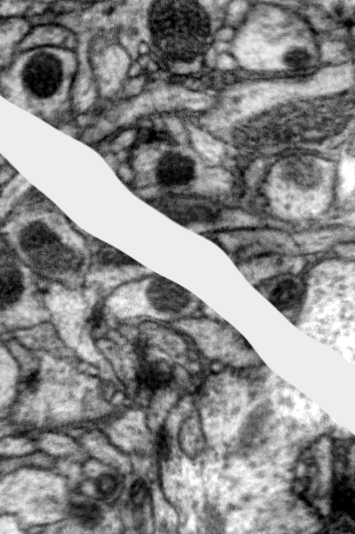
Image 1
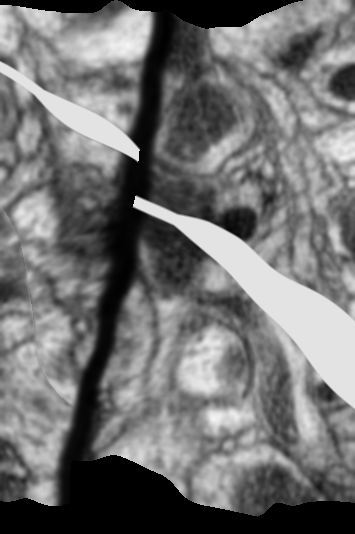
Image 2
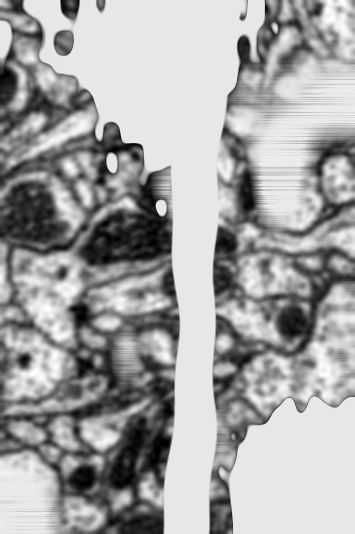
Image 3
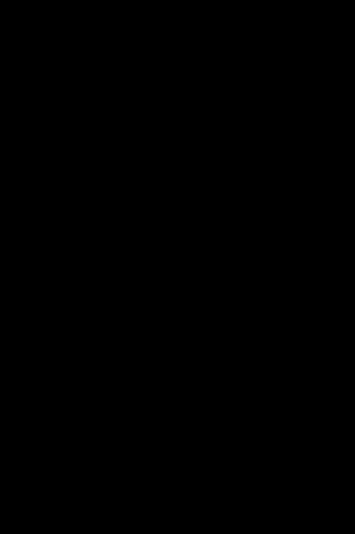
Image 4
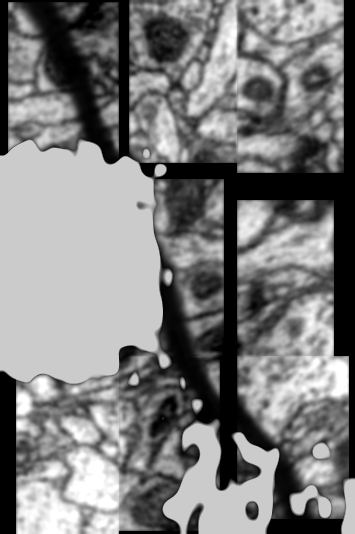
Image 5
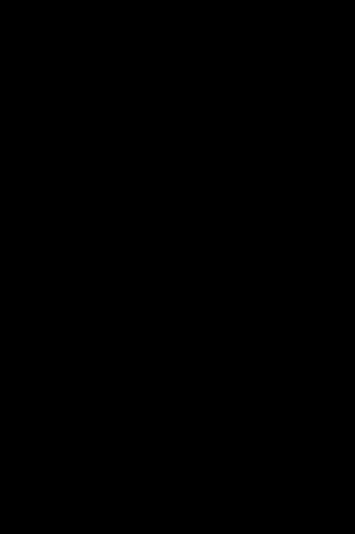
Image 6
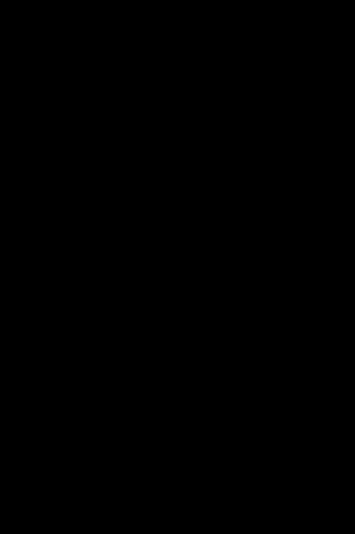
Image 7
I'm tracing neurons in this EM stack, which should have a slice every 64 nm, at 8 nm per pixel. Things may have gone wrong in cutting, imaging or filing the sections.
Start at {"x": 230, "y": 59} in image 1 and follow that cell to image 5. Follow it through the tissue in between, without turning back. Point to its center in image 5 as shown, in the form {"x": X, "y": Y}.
{"x": 191, "y": 79}

